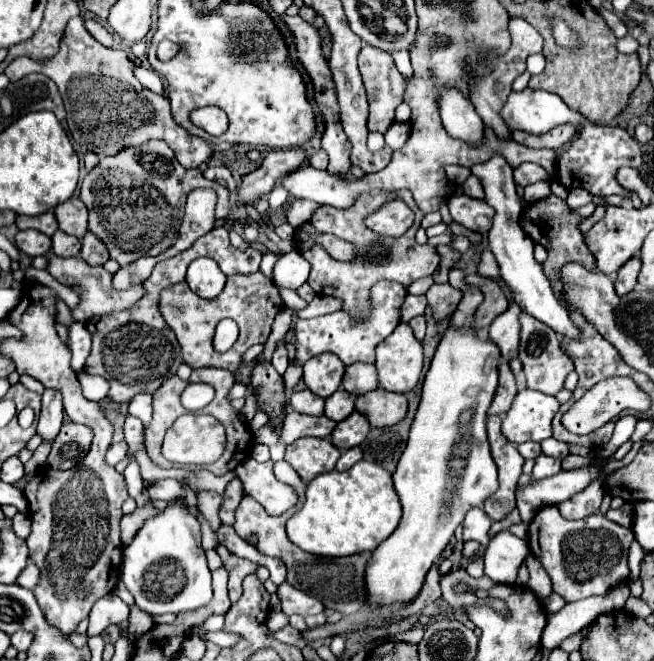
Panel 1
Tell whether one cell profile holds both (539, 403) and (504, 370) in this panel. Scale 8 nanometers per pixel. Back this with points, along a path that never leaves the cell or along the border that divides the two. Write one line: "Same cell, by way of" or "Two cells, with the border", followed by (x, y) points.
Two cells, with the border (502, 417), (513, 405), (513, 400), (518, 391)

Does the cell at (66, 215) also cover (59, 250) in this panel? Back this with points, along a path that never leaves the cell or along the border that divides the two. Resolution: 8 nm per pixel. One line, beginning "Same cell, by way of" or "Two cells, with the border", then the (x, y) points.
Two cells, with the border (58, 229), (61, 229), (63, 232), (66, 232), (71, 236), (75, 236), (75, 238), (78, 238), (81, 241)

